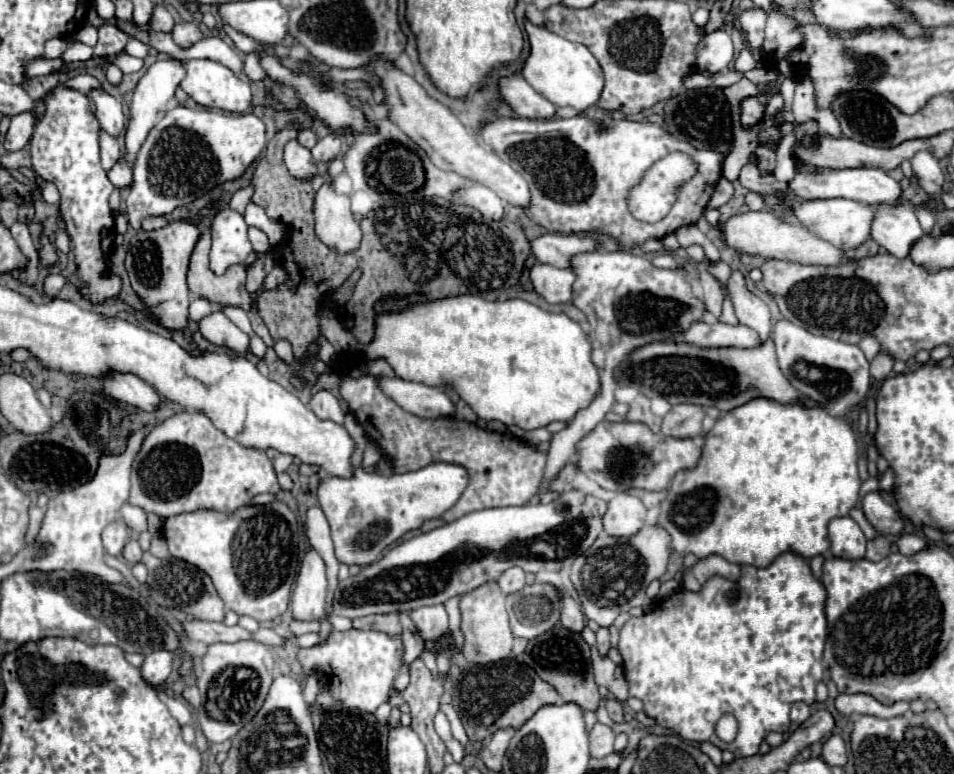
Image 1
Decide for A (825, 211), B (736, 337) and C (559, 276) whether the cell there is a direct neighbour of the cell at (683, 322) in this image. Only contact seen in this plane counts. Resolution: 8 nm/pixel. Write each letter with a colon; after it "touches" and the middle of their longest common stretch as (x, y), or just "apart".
A: apart
B: touches (689, 327)
C: touches (573, 283)

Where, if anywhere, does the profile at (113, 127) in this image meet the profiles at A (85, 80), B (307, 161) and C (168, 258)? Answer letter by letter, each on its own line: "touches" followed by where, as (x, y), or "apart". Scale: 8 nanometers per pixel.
A: touches (95, 89)
B: apart
C: apart

